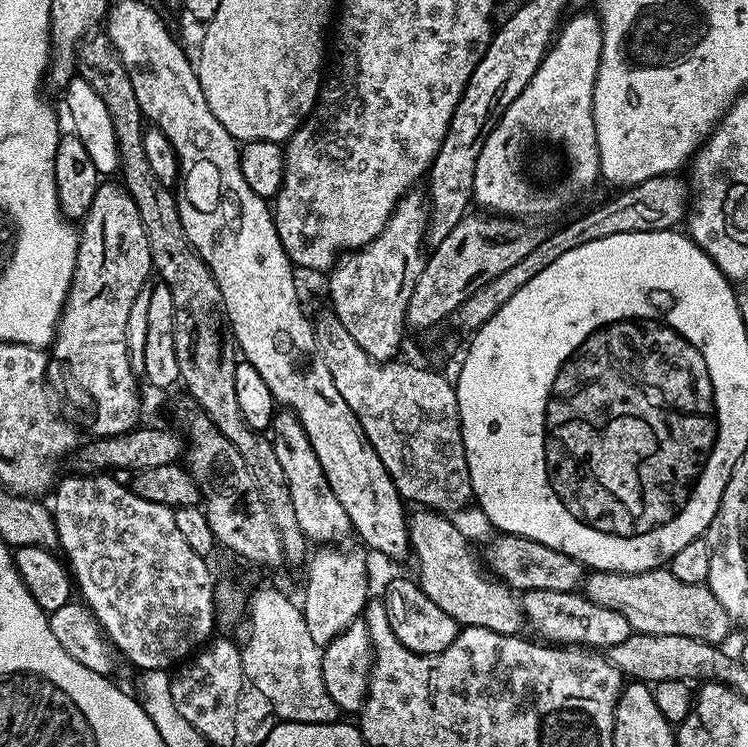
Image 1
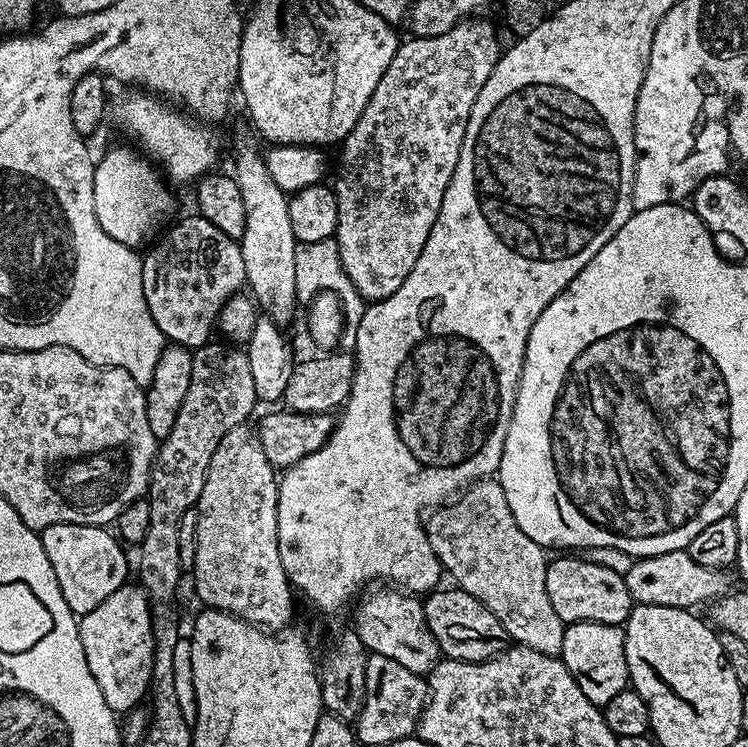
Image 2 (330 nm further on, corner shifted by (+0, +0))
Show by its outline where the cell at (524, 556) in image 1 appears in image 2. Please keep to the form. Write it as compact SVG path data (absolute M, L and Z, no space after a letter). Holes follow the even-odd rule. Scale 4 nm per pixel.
M681 550L633 559L630 570L623 578L626 590L630 590L633 605L674 606L692 610L697 607L695 604L707 605L719 600L721 596L728 595L728 575L727 571L719 568L698 566L698 562L690 558L687 550Z

